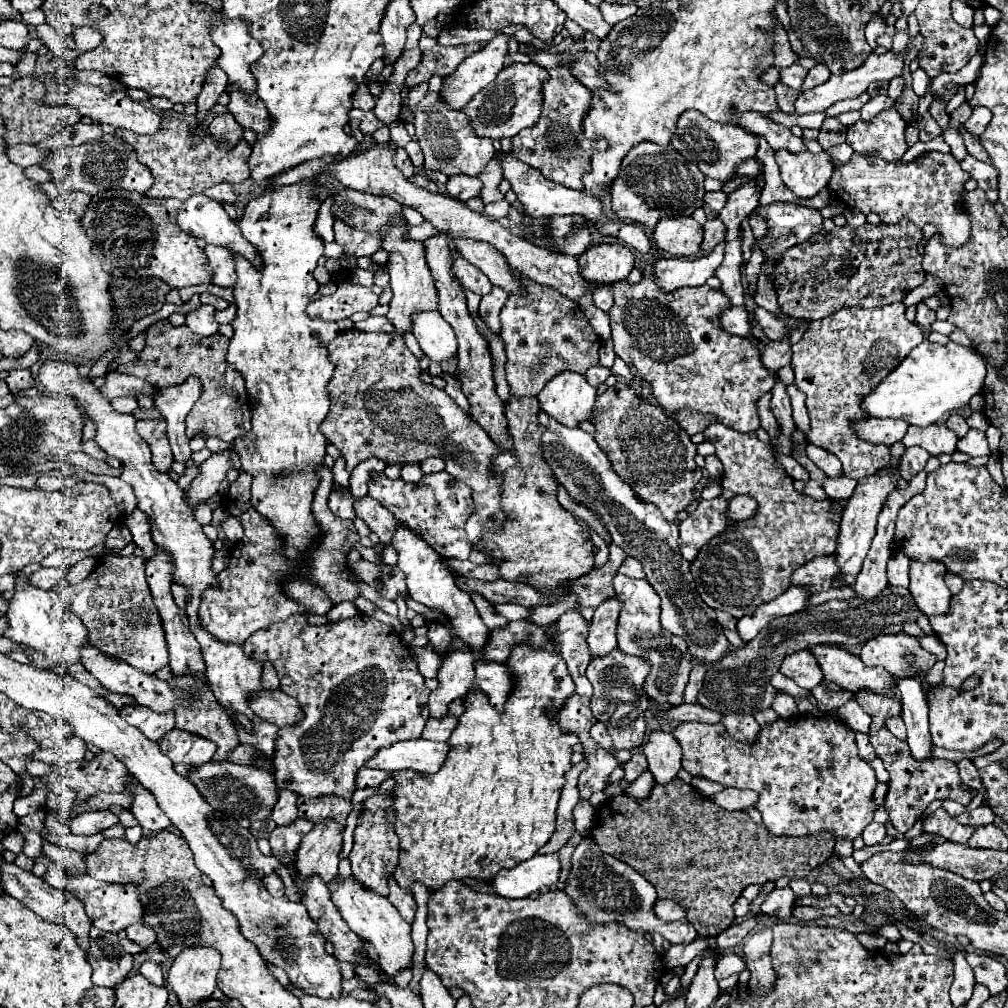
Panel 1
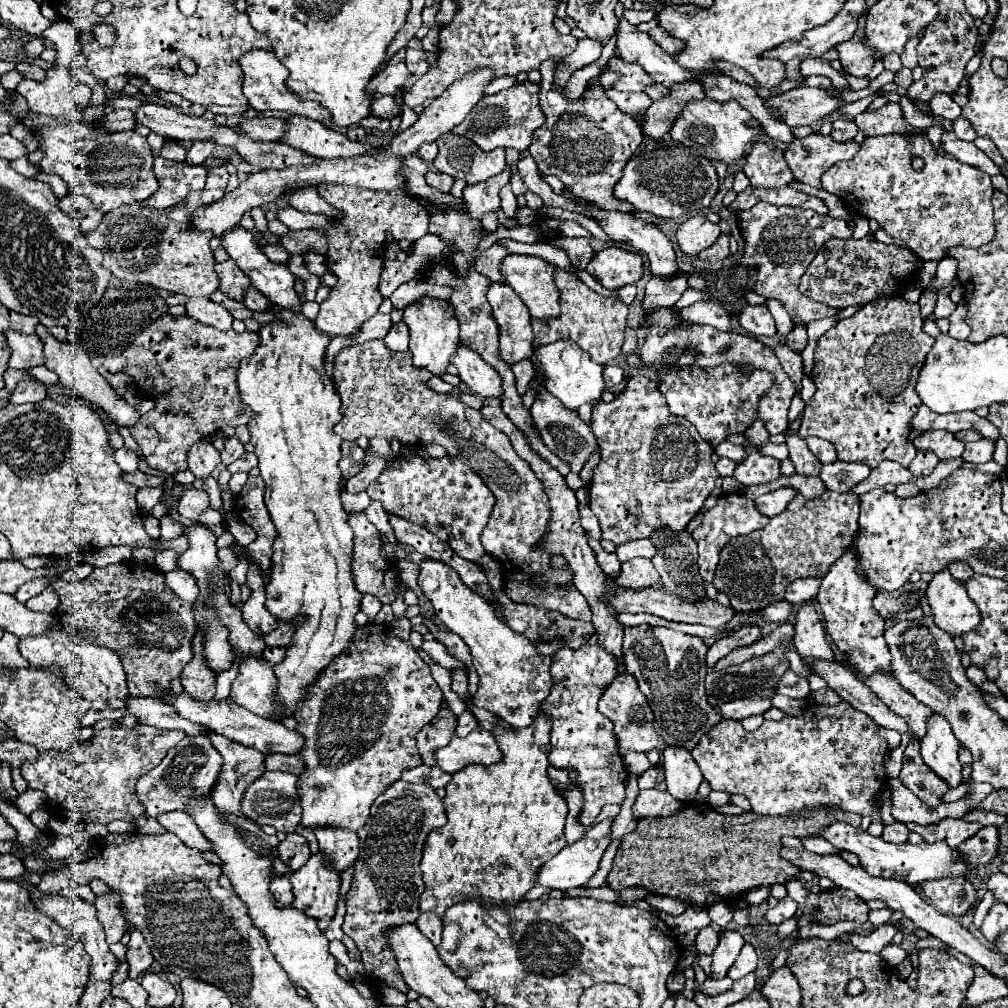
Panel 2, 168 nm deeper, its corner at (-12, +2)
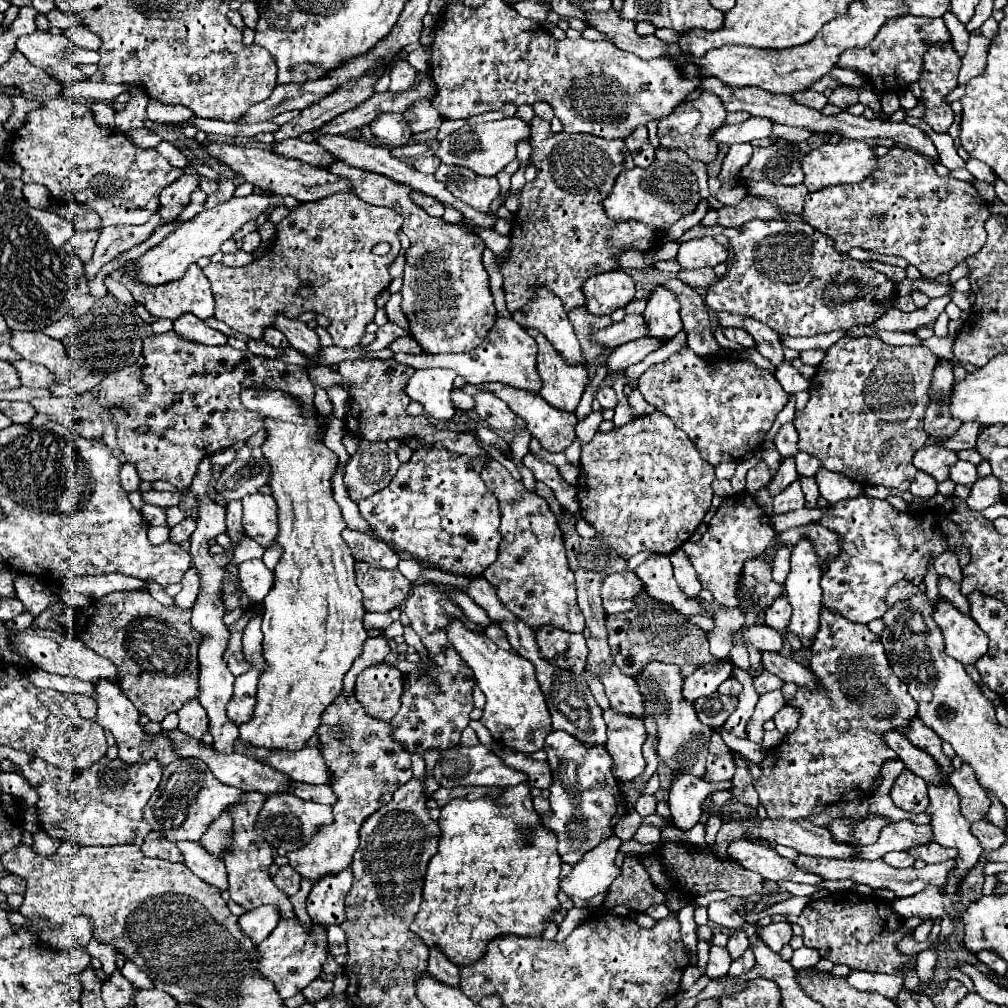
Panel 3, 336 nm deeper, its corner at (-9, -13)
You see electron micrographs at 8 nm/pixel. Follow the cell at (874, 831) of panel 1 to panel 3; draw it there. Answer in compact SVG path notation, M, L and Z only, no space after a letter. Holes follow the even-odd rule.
M892 851L892 853L886 853L886 855L884 855L884 861L886 861L888 865L900 867L900 869L914 865L914 857L908 855L906 851Z

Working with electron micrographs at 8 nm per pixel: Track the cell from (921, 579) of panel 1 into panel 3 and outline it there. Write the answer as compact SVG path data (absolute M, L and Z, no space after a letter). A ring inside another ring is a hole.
M948 601L936 603L934 621L942 629L946 655L954 657L964 665L974 665L988 649L986 633L974 623L972 617L960 613L956 607L950 607Z

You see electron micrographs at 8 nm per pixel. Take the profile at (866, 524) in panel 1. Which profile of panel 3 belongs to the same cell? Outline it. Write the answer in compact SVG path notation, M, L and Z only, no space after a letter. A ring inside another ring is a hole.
M822 609L820 615L820 631L816 635L814 645L810 647L812 661L810 669L818 679L822 679L824 691L806 691L806 687L798 687L796 695L786 705L798 705L800 721L798 729L784 737L784 741L766 751L762 765L754 765L748 761L750 771L754 775L754 785L768 811L768 819L800 819L808 817L810 811L818 805L860 801L872 795L872 781L878 775L880 767L888 759L896 759L896 751L882 743L882 731L906 731L910 719L916 717L918 705L910 699L906 683L900 681L884 653L880 637L874 635L866 625L852 623L842 619L828 609Z

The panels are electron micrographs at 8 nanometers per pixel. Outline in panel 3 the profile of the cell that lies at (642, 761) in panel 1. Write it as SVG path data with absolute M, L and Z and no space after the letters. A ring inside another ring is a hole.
M642 795L642 797L636 801L634 809L638 811L640 817L654 815L654 813L656 813L656 799L654 799L654 795Z

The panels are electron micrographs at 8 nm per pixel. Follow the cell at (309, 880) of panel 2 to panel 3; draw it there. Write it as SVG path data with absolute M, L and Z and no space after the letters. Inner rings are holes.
M282 919L282 925L276 925L276 929L256 947L256 951L258 951L258 969L262 971L262 977L274 983L282 999L288 999L320 977L322 961L328 955L326 929L320 925L312 925L312 933L306 933L306 929L298 923L298 919L288 921Z

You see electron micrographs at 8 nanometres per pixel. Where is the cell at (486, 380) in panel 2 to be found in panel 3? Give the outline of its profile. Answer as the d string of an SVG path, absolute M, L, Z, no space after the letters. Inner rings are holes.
M484 391L476 397L476 413L480 419L486 421L488 427L498 431L514 431L516 429L516 415L510 411L510 407L494 397L492 393Z

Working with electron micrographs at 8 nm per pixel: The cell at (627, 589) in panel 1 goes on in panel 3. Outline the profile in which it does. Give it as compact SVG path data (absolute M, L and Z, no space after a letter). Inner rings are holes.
M650 663L636 677L640 693L646 697L646 715L654 715L658 723L658 757L660 761L676 773L690 773L702 777L706 771L706 747L710 743L712 729L704 727L694 711L694 705L682 699L682 681L678 665Z

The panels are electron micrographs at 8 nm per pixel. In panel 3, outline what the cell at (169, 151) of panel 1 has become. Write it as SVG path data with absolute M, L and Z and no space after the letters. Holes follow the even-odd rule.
M152 215L148 223L140 225L140 227L128 227L128 225L110 225L110 227L104 227L100 231L100 239L96 243L96 249L94 249L94 257L90 259L90 263L84 265L84 271L86 271L86 279L88 281L94 281L96 273L106 265L110 263L116 255L128 251L130 247L146 241L154 229L158 227L160 223L160 217L158 215Z

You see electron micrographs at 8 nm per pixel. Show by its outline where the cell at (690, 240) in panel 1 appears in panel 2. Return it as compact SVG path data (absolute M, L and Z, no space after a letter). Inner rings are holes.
M695 216L677 228L677 244L687 256L697 256L701 250L715 244L719 234L719 224L713 224L703 216Z

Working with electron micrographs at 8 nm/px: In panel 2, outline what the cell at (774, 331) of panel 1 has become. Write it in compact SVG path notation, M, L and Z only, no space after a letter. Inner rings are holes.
M765 304L745 306L741 310L739 322L747 332L751 332L755 336L775 336L777 334L775 320L773 320L773 316L771 316L771 312L769 312L769 308Z

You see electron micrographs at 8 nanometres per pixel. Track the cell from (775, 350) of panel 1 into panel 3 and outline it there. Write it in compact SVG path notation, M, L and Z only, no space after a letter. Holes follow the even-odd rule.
M804 351L804 353L800 353L800 359L804 365L816 367L820 363L820 359L824 359L824 355L826 355L826 351Z

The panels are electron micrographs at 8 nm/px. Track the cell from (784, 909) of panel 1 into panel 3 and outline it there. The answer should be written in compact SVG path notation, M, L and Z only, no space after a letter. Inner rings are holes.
M778 921L778 923L770 923L768 927L762 929L762 941L774 951L780 953L780 949L790 941L792 937L792 927L786 921Z

